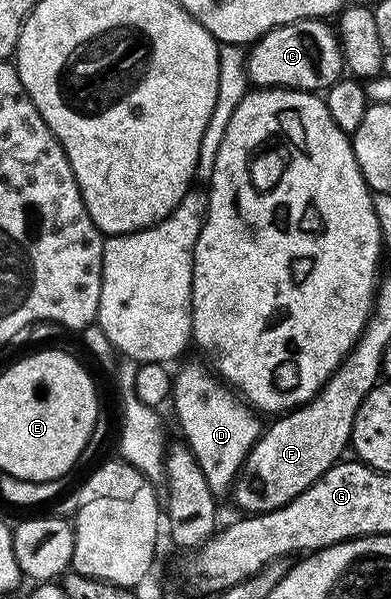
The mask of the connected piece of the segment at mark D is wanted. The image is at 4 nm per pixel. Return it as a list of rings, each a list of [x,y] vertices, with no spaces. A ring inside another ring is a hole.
[[[186,364],[172,376],[172,405],[182,427],[181,439],[198,461],[208,486],[215,494],[229,493],[242,463],[264,431],[259,413],[239,393],[223,382],[209,367]]]

